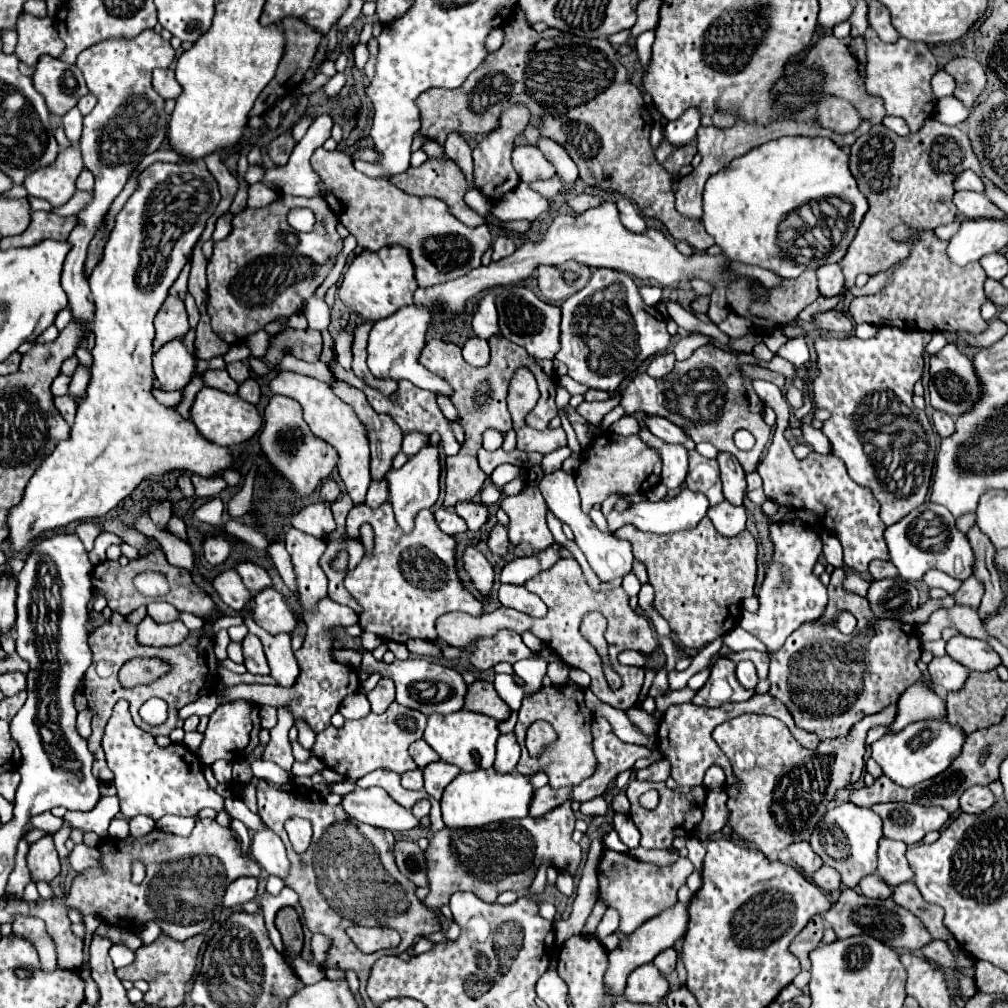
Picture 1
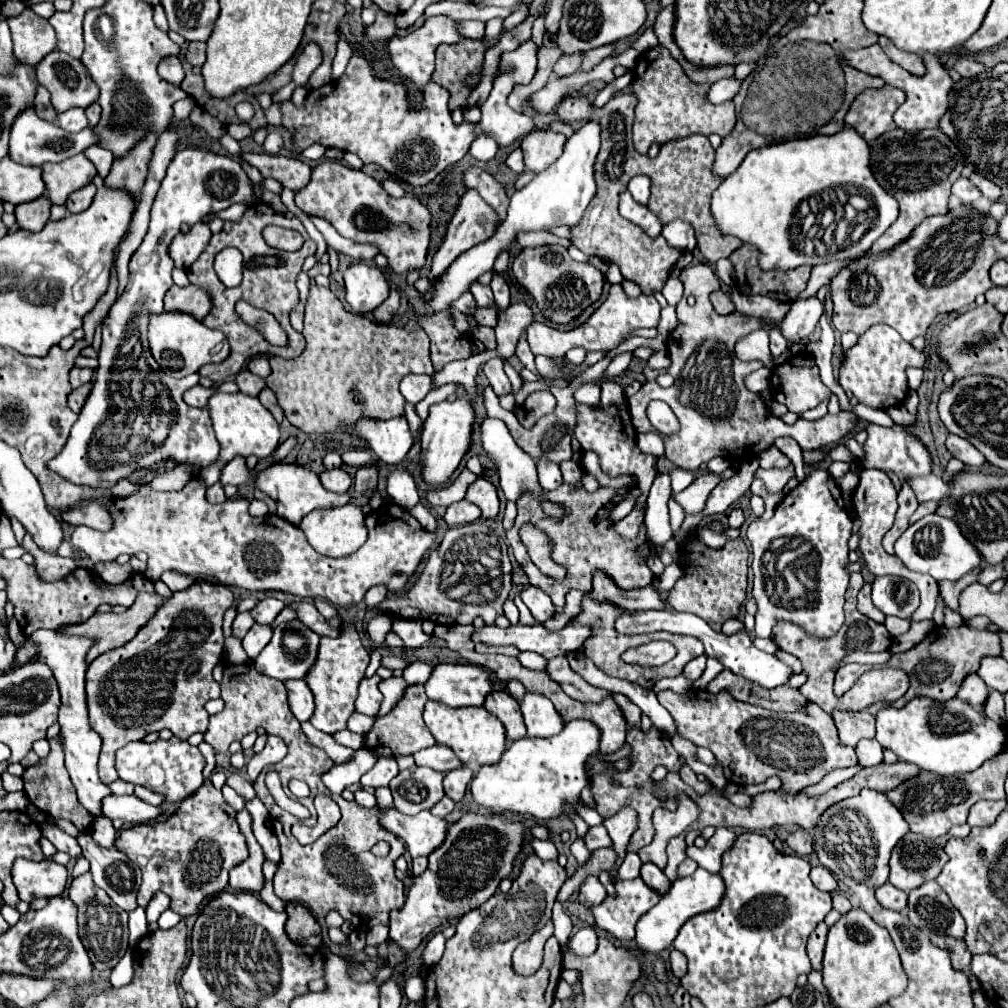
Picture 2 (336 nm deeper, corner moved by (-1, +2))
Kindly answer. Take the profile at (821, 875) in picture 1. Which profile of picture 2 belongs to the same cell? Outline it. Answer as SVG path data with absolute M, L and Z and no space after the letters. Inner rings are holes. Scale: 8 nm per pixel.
M815 866L811 870L811 880L813 884L819 888L819 890L825 890L825 892L835 892L837 890L837 880L833 878L833 874L823 868L823 866Z

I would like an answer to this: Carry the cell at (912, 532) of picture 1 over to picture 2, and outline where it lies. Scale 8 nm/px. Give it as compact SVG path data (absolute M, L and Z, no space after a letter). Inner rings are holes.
M929 514L911 524L895 542L895 554L909 570L929 574L935 580L959 580L983 564L981 552L963 536L957 522L939 514Z

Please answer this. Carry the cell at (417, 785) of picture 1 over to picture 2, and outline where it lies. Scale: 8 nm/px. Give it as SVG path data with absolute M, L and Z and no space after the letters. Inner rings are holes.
M411 766L401 770L389 784L395 808L403 814L417 814L433 808L443 796L443 774L431 768Z

